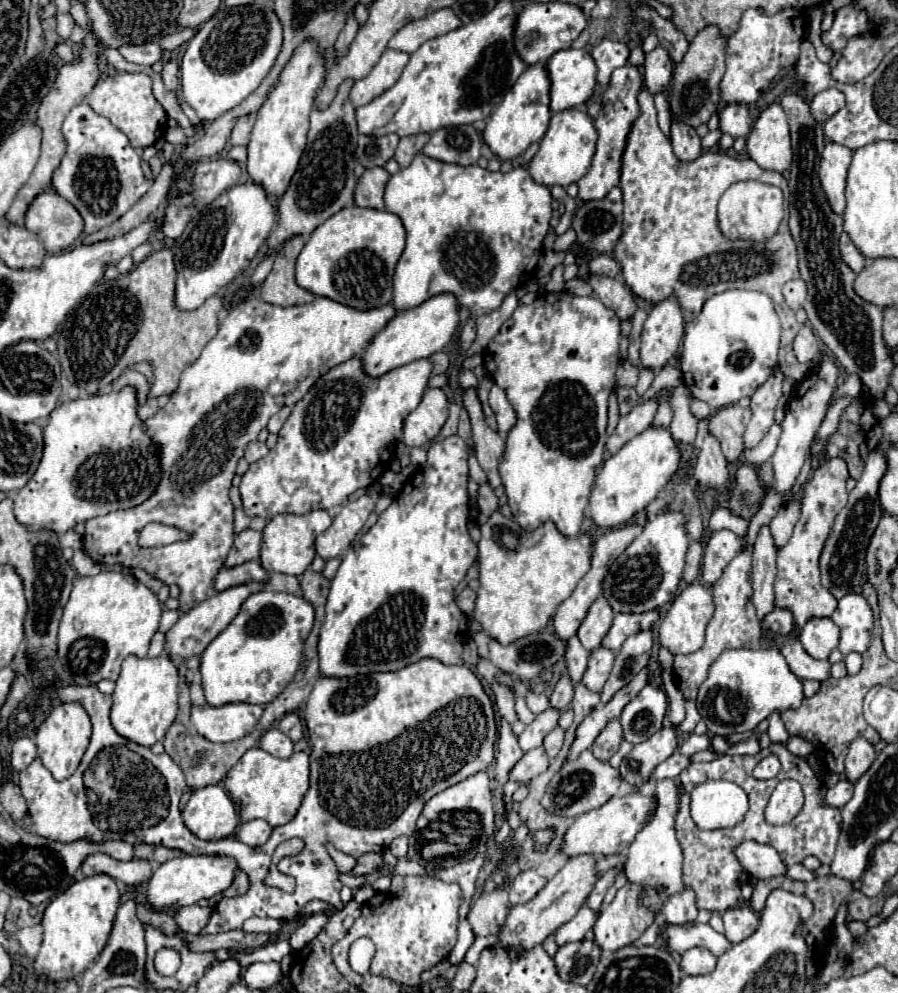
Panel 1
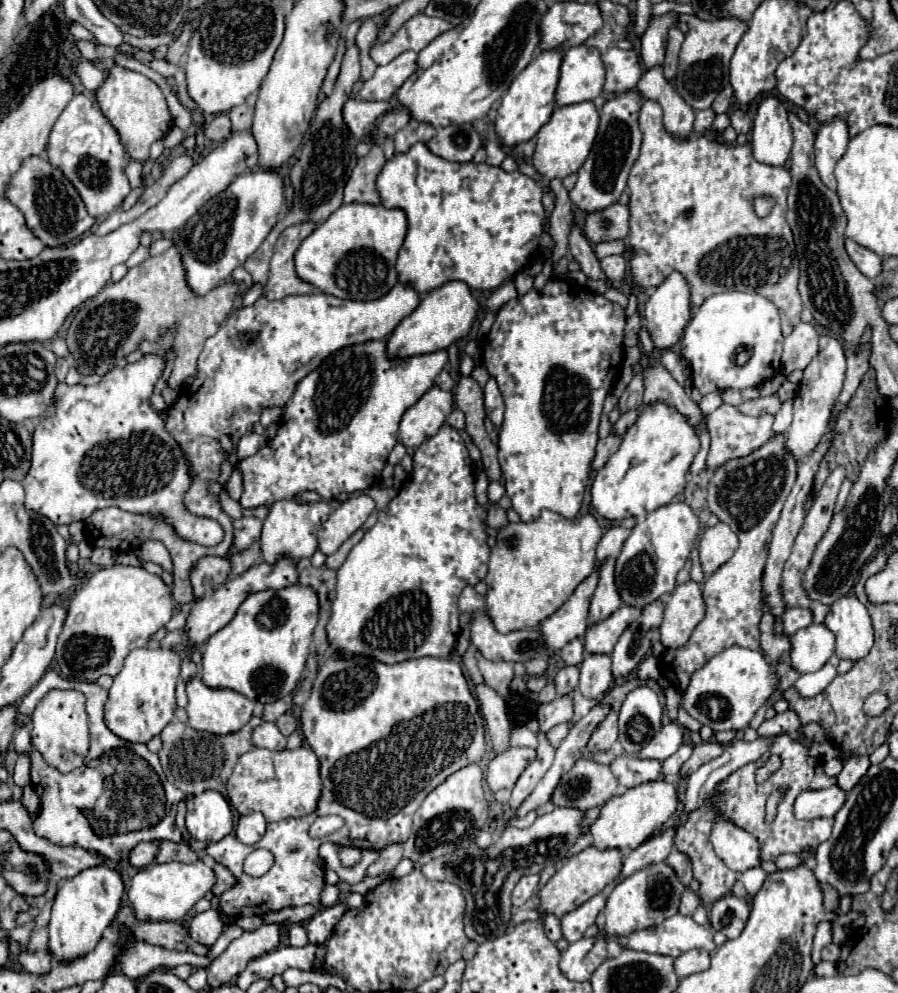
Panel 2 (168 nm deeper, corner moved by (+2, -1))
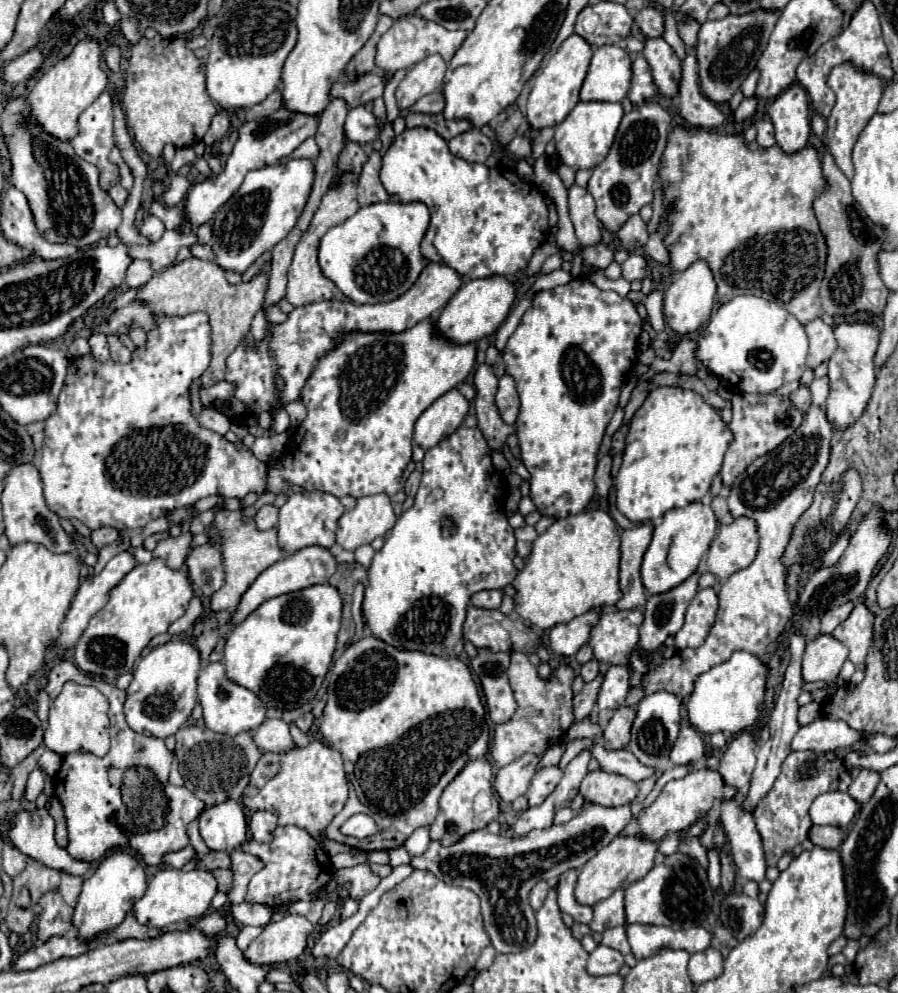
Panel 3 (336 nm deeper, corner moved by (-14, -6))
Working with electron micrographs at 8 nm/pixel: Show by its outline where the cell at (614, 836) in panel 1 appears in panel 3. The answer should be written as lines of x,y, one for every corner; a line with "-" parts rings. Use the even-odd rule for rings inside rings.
708,768
694,770
686,778
668,782
664,786
664,790
660,792
660,796
648,808
644,808
636,814
636,824
638,824
636,836
652,840
652,842
660,842
666,834
682,832
688,826
692,826
698,818
706,816
708,810
712,808
714,800
730,798
732,794
734,794
734,790
730,786
724,786
718,770
708,770

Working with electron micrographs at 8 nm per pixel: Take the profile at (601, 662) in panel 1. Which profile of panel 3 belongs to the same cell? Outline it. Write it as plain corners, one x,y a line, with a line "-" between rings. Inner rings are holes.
610,666
604,674
604,682
598,692
598,708
600,710
616,710
624,704
626,694
630,690
628,686
630,672
626,666

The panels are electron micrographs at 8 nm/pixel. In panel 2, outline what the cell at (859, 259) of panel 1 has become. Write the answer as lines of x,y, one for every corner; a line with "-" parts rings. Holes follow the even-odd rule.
846,239
846,251
850,255
850,259
854,261
854,265
870,279
876,279
882,273
882,257
876,255
874,251
858,245
852,239

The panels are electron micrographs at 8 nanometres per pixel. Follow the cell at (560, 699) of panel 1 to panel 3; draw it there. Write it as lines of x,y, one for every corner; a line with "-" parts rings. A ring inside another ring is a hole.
592,660
592,662
582,664
580,676
584,678
584,682
592,682
592,680
598,676
598,660

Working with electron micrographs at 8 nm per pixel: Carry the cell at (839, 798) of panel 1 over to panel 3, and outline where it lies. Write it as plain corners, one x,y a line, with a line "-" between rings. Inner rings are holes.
826,792
812,802
810,818
822,826
848,826
858,810
858,802
848,792

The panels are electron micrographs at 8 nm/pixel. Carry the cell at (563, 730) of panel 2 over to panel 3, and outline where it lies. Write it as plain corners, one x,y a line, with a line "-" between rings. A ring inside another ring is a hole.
580,738
580,740
572,740
572,742
568,742
566,744
566,748
564,748
564,756
562,756
562,760
560,760
560,768
566,768
568,766
568,762
572,760
572,758
576,758
582,750
586,750
586,748
592,748
592,740
588,740
588,738

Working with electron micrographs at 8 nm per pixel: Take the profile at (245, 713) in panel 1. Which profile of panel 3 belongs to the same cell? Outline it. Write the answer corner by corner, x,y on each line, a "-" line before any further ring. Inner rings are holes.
210,662
198,676
198,700
204,710
204,724
212,732
236,736
240,732
248,732
258,728
266,720
266,708
260,702
260,698
250,692
248,688
242,688
226,678
224,664
222,662

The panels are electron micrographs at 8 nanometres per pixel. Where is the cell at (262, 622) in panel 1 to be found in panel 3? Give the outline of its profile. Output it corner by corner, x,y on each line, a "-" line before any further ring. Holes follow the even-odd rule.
316,584
266,600
228,636
224,646
226,676
252,690
266,708
294,710
308,704
330,668
340,618
342,598
330,584

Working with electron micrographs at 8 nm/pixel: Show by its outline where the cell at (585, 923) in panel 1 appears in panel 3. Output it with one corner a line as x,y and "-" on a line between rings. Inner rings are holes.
616,890
610,898
598,902
594,908
594,918
588,924
592,932
604,932
606,928
614,928
626,924
624,916
624,892

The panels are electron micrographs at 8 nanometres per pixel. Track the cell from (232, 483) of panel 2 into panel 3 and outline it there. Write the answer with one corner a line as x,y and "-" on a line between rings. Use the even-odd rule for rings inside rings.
194,312
194,314
188,314
184,318
158,318
158,328
152,330
152,334
148,334
148,346
144,350
136,350
132,354
130,364
120,364
120,362
114,362
114,360
98,364
92,356
82,356
82,358
72,360
70,368
68,368
64,388
62,388
60,398
58,398
58,408
46,420
46,428
44,428
46,436
44,436
44,446
42,446
40,476
42,476
42,484
44,484
46,506
52,512
56,512
60,518
80,520
90,530
98,530
102,526
112,526
118,532
126,532
126,530
132,530
132,528
144,528
150,520
156,520
156,518
164,516
164,512
168,512
172,508
188,508
204,496
224,494
224,496
242,500
250,492
262,494
266,490
268,464
260,462
248,448
236,450
236,446
232,442
228,442
224,436
220,436
212,430
200,428
194,414
192,414
192,410
190,410
188,386
196,378
200,378
200,374
208,368
208,362
210,362
210,326
208,326
208,316
204,312

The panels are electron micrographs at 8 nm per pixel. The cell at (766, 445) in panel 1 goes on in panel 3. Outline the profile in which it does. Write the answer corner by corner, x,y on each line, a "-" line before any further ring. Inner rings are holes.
820,378
820,380
814,380
812,386
810,386
810,394
812,394
812,404
814,406
822,406
826,396
828,396
828,378

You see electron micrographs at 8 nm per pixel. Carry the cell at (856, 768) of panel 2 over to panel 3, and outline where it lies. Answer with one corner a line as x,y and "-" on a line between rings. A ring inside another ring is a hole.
860,770
858,778
850,784
848,788
848,794
858,802
858,804
864,804
868,802
868,798
874,794
876,786
880,782
880,774
876,770

